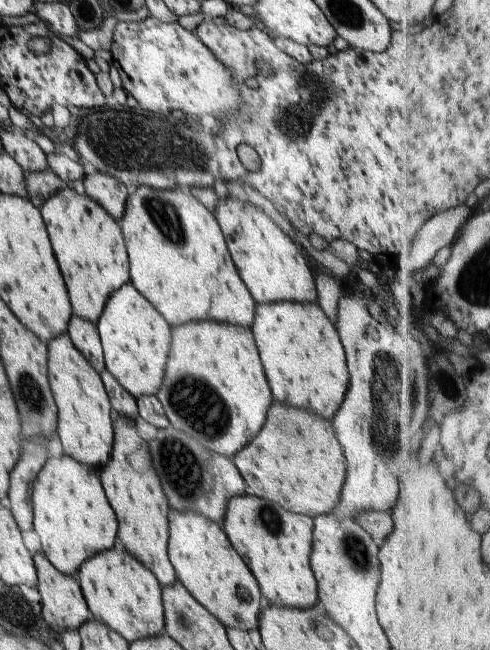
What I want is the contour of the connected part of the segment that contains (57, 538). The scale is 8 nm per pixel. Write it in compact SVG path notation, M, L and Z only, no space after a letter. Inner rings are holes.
M70 456L48 457L31 492L33 529L40 537L44 556L60 572L72 576L90 557L116 544L118 521L100 478L100 469L81 464Z

